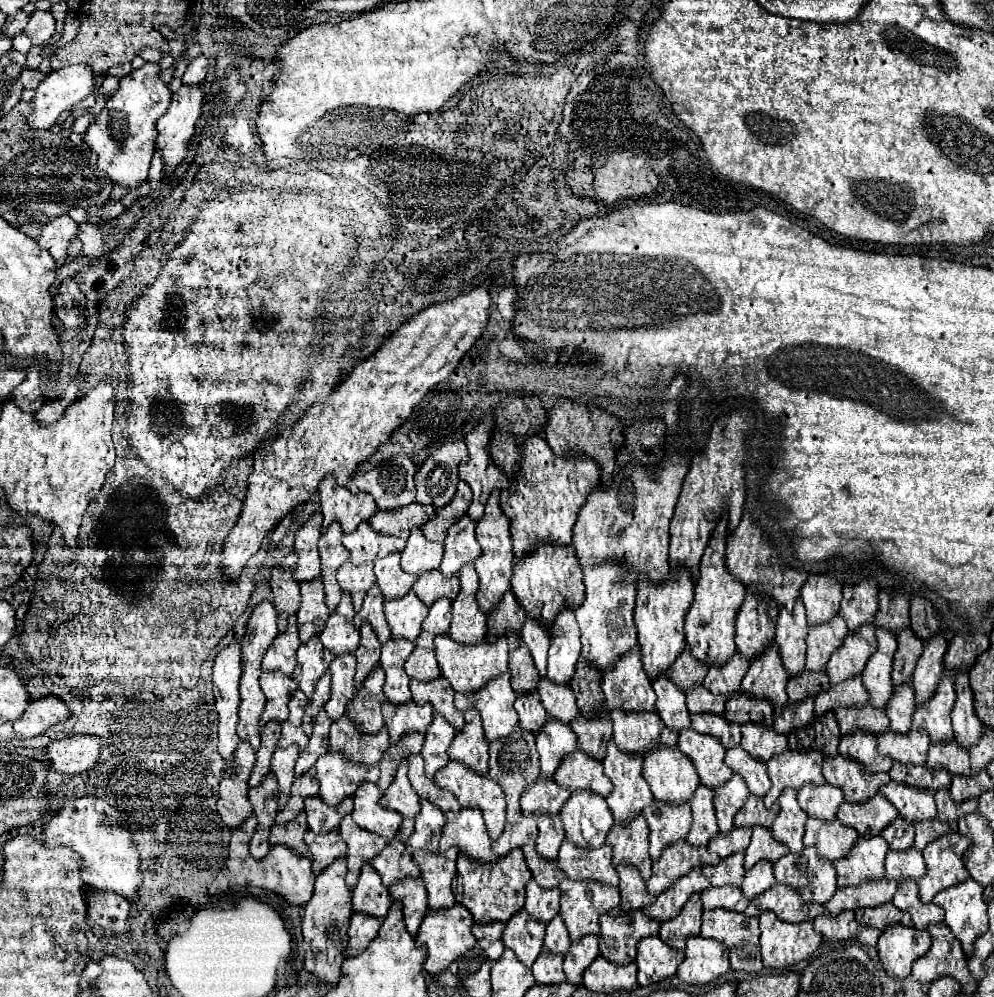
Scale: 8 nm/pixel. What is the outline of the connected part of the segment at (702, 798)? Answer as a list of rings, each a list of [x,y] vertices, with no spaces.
[[[699,786],[689,804],[693,810],[693,826],[687,836],[687,842],[695,848],[707,846],[709,840],[719,832],[715,808],[713,808],[713,790]]]

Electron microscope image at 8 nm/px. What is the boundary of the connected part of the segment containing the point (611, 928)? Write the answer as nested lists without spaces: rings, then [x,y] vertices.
[[[641,910],[613,918],[609,914],[599,920],[599,950],[613,964],[631,964],[637,956],[639,940],[659,934],[659,922],[647,918]]]

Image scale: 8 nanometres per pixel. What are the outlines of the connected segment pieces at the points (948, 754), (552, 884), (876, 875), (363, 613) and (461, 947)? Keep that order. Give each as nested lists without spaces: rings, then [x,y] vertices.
[[[955,742],[931,744],[927,768],[943,768],[953,776],[971,776],[969,772],[969,752]]]
[[[525,846],[521,848],[523,854],[525,854],[525,862],[535,878],[535,882],[541,886],[541,888],[557,888],[559,882],[565,878],[565,874],[557,868],[557,862],[549,864],[549,860],[541,860],[541,856],[537,856],[537,850],[535,846]]]
[[[873,836],[869,840],[859,838],[853,846],[851,854],[845,860],[837,860],[833,866],[837,870],[837,886],[859,886],[869,880],[879,880],[885,874],[885,854],[889,846],[881,836]]]
[[[373,584],[373,588],[367,592],[365,600],[363,600],[363,608],[355,614],[353,618],[353,626],[359,628],[363,622],[369,622],[373,632],[377,634],[379,642],[387,642],[391,638],[391,632],[389,632],[389,626],[387,626],[387,620],[383,616],[383,600],[381,600],[381,590]]]
[[[455,904],[453,908],[441,910],[441,912],[427,912],[417,934],[417,944],[427,948],[427,958],[423,964],[425,972],[435,976],[447,970],[453,960],[457,960],[467,950],[471,950],[475,946],[475,936],[471,934],[471,928],[473,928],[473,916],[469,916],[469,912],[461,908],[461,904]]]

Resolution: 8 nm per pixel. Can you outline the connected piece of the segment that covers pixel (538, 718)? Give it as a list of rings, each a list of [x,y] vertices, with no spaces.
[[[529,692],[529,696],[517,696],[515,710],[519,714],[519,726],[527,732],[537,734],[541,726],[547,722],[547,712],[537,700],[537,692]]]

